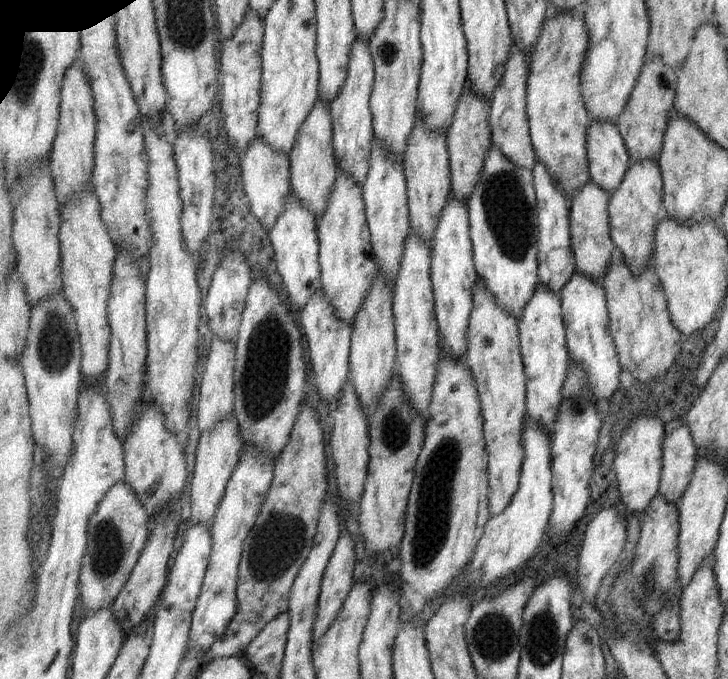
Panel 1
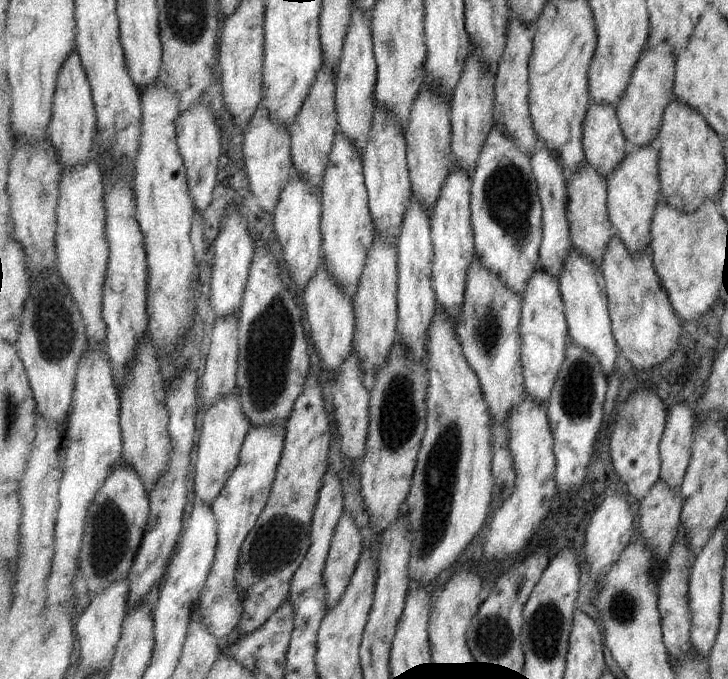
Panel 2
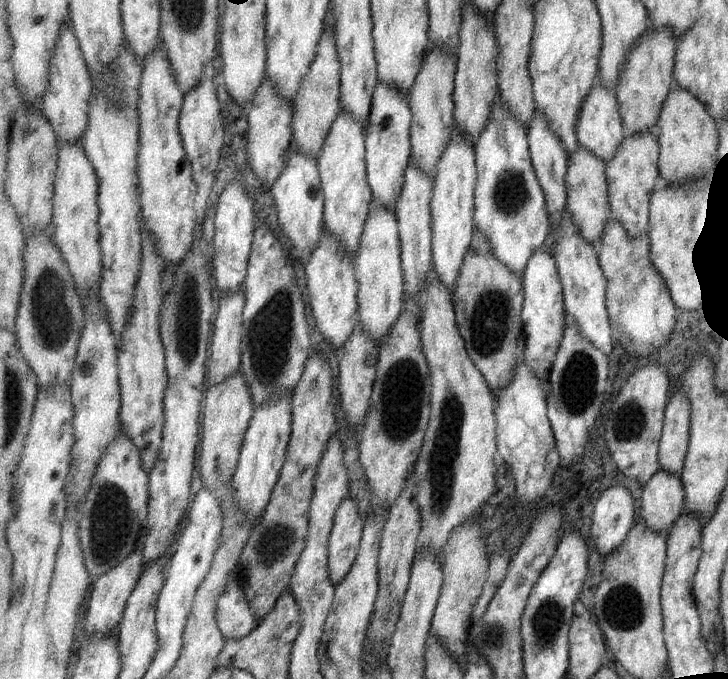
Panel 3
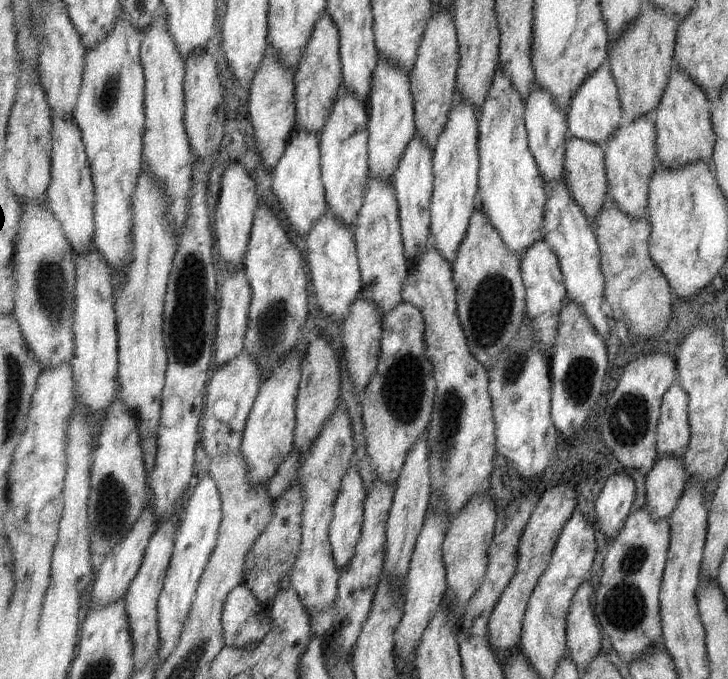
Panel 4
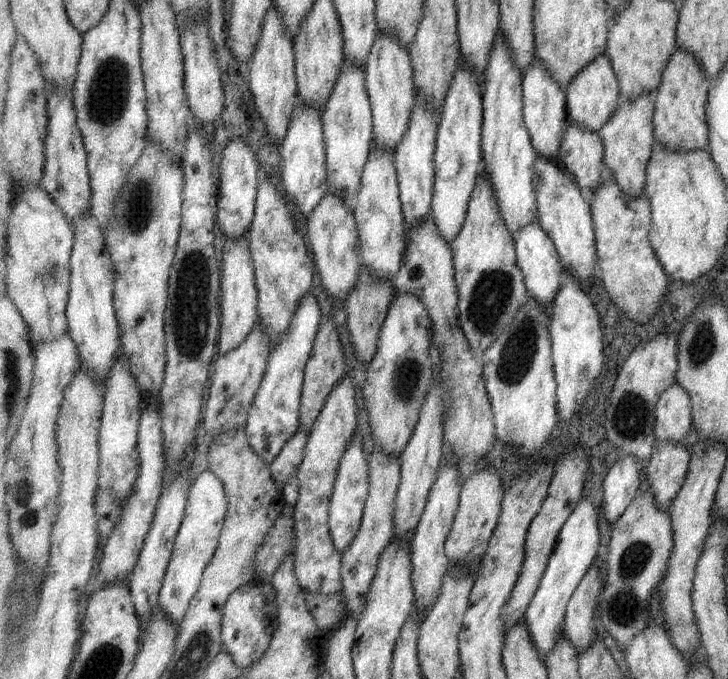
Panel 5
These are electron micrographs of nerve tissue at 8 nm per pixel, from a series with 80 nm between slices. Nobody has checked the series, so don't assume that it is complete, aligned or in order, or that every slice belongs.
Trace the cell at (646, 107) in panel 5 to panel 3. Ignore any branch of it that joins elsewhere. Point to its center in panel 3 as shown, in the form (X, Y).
(634, 176)

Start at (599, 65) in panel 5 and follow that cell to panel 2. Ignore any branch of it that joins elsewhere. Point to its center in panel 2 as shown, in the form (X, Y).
(605, 144)

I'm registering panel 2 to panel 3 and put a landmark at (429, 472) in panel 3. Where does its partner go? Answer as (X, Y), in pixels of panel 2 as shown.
(429, 472)

